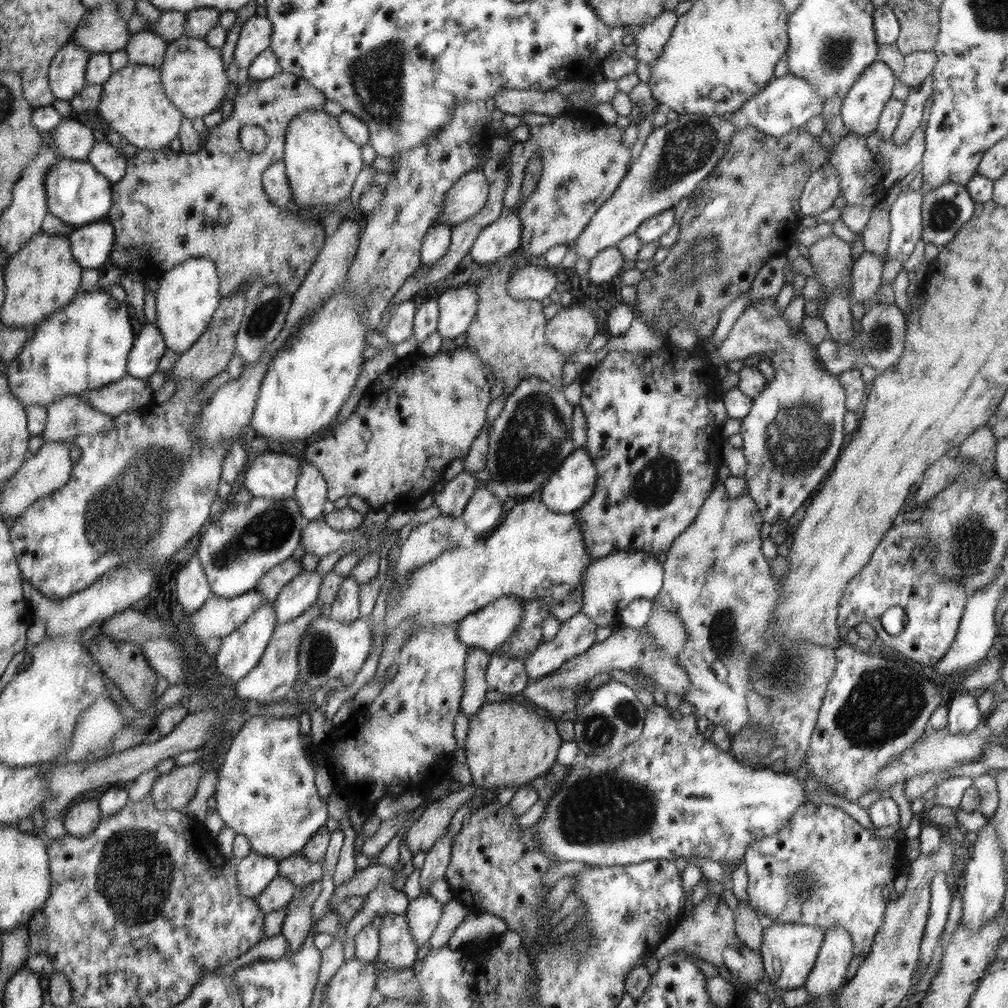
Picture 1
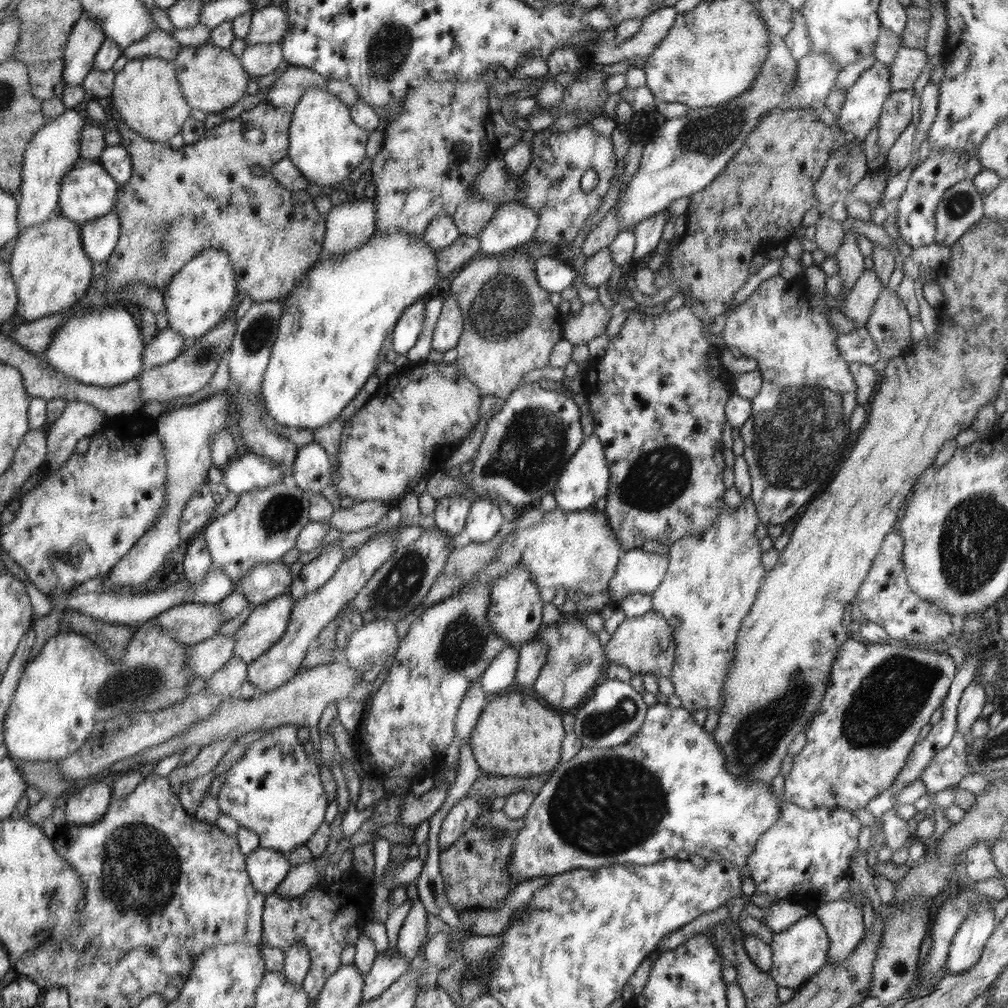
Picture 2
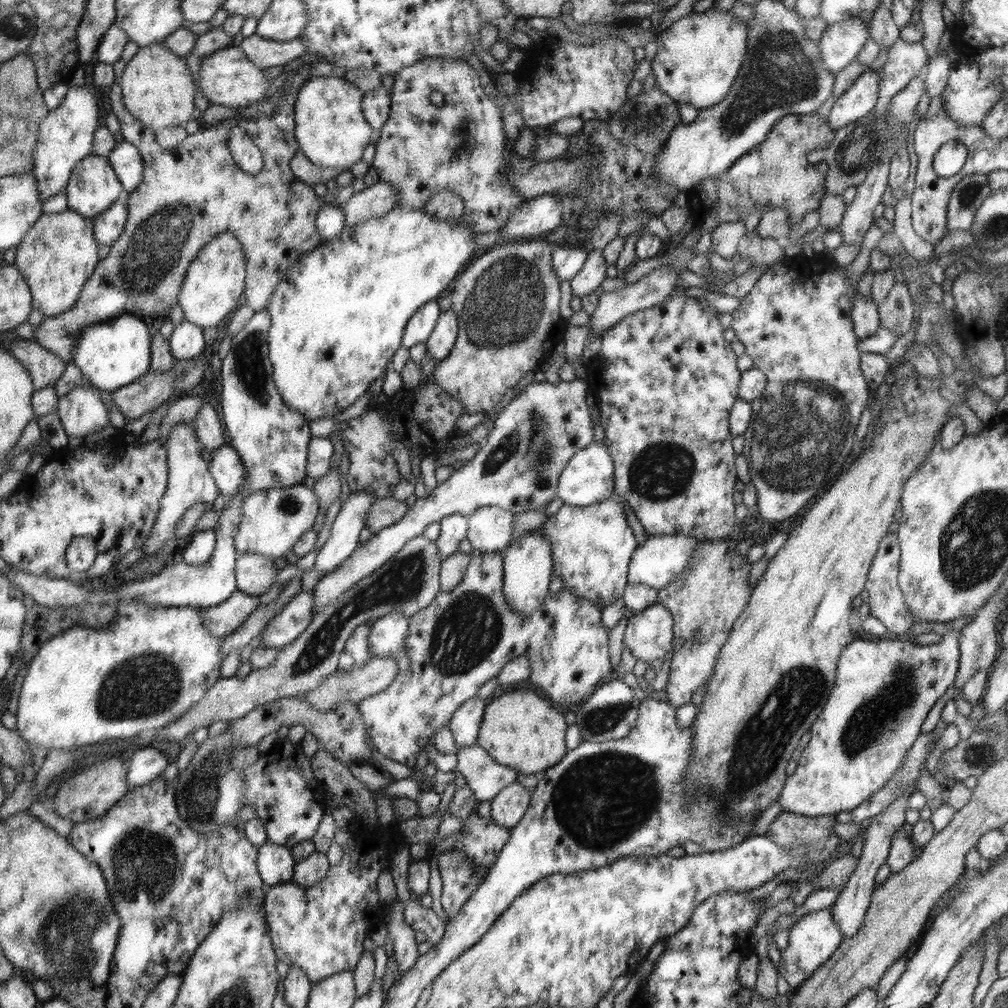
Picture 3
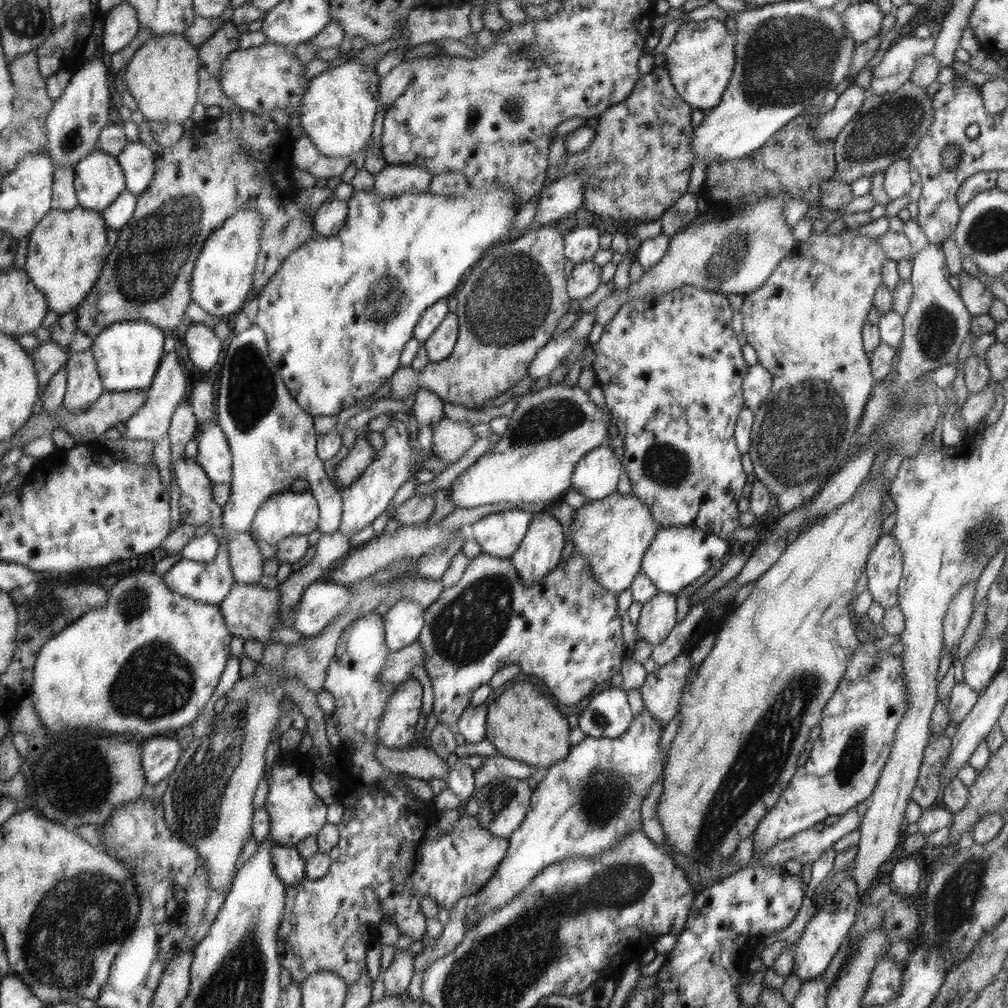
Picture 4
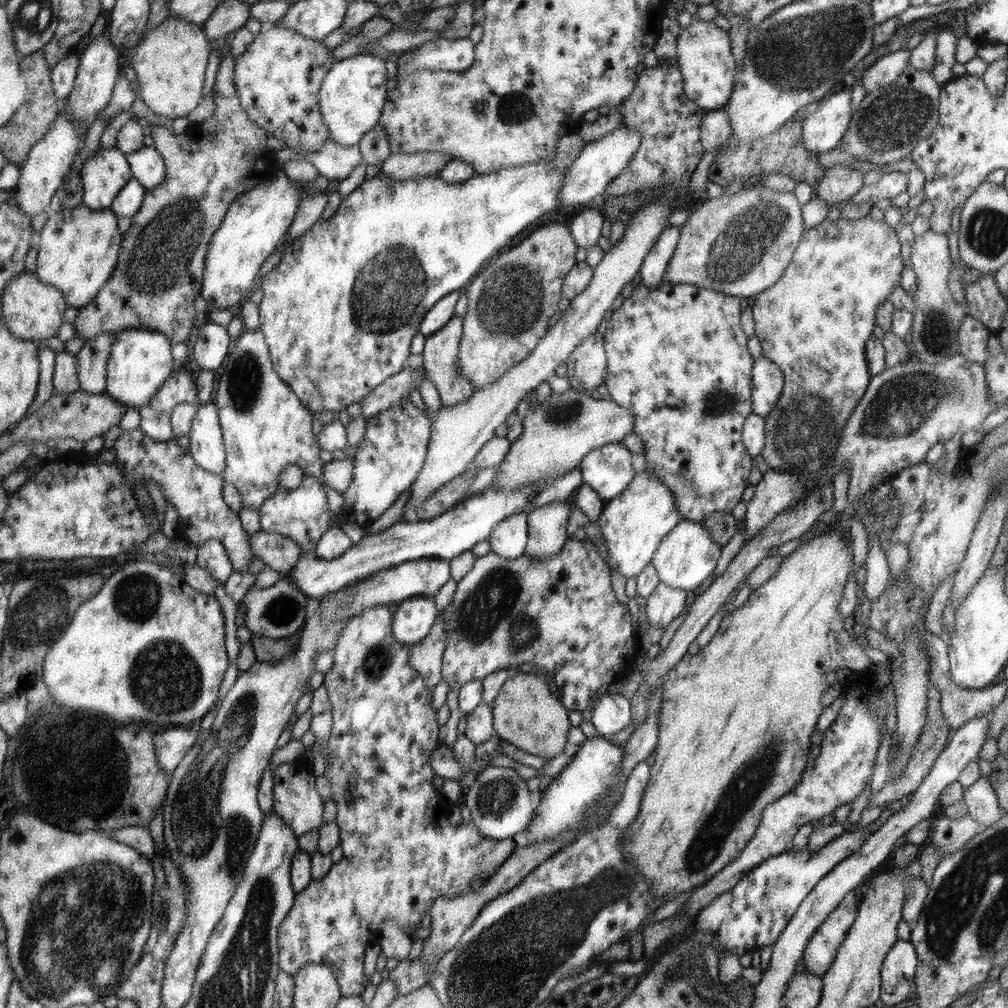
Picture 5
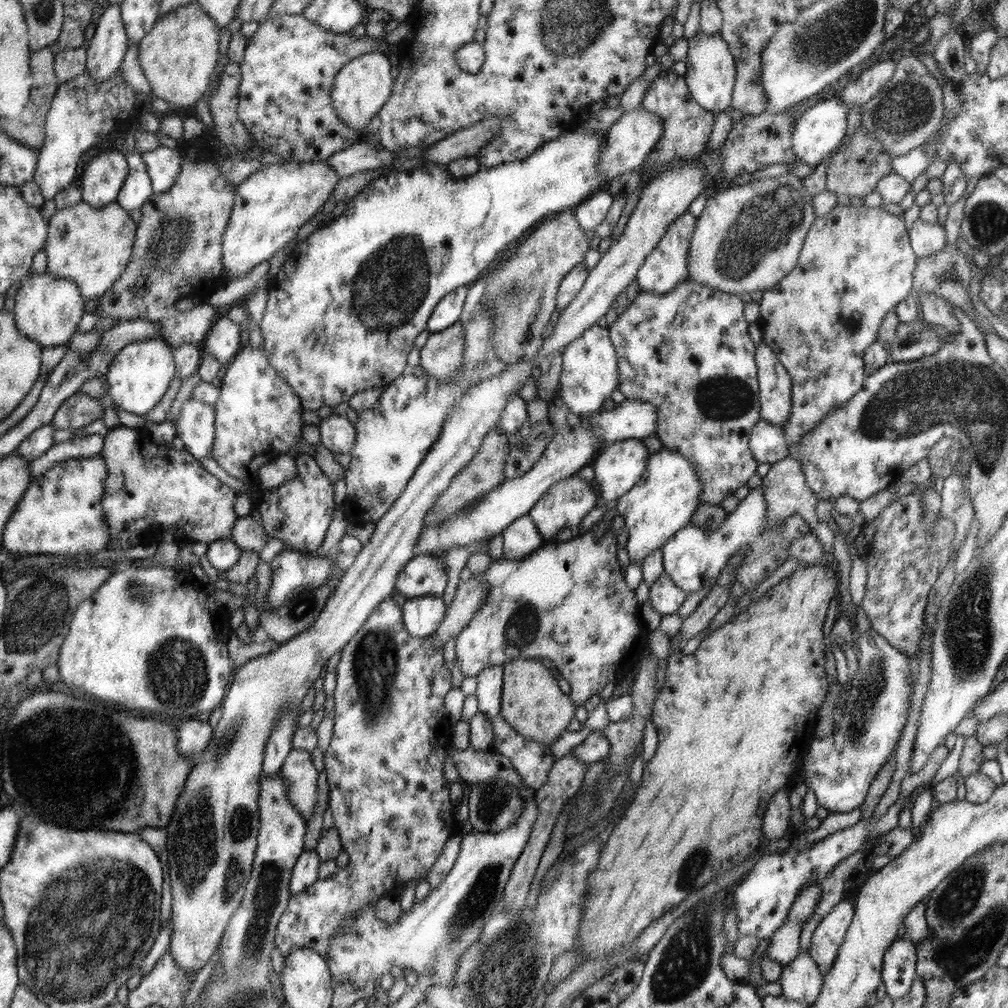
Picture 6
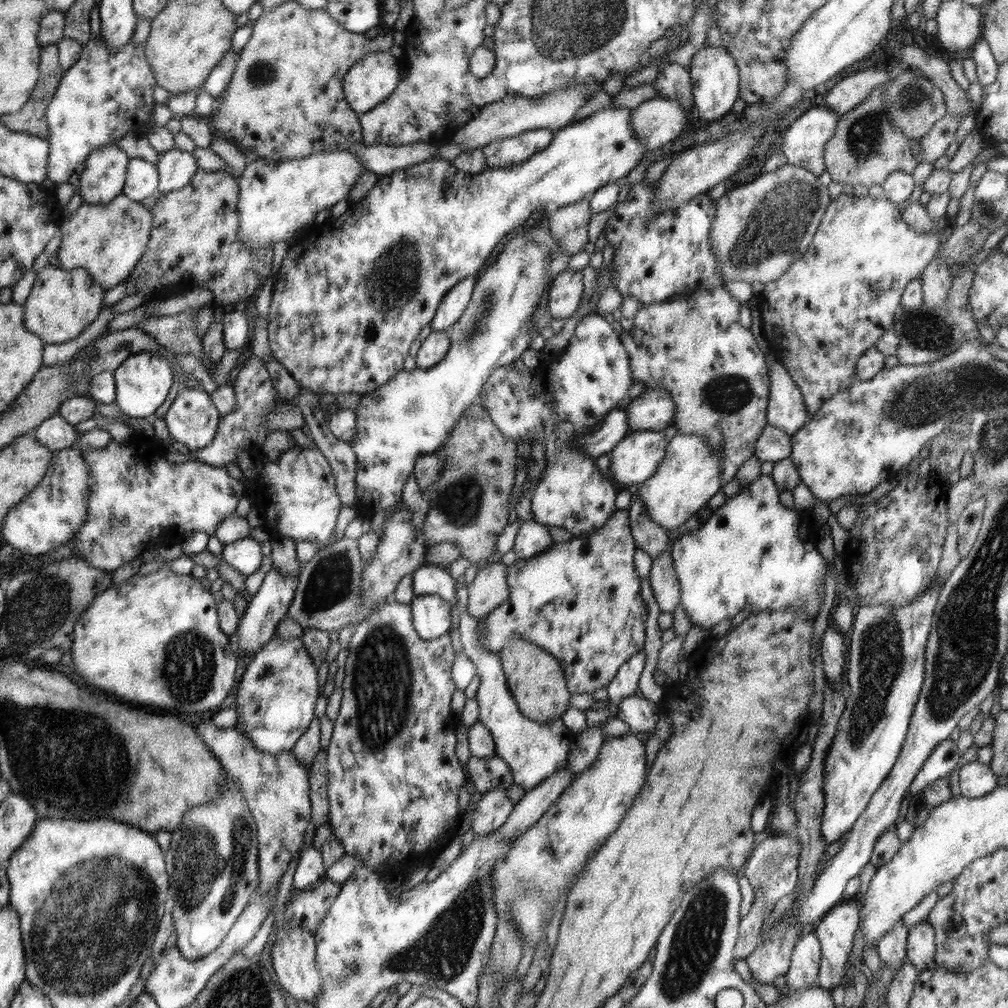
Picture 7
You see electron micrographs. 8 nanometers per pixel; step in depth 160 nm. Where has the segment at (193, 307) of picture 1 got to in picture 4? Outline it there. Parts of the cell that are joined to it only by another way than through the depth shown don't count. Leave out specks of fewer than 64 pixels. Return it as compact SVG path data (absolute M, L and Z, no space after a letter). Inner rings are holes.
M241 208L222 227L206 240L203 250L199 254L198 262L191 278L191 300L202 310L215 318L224 317L224 314L238 312L248 298L252 286L252 274L255 274L254 262L258 262L260 241L262 240L264 217L260 217L258 208Z

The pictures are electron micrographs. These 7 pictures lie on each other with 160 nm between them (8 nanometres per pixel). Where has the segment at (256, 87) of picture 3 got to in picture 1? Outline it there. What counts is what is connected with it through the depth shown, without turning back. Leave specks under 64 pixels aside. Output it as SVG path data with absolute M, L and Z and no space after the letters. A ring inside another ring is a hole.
M184 34L167 43L164 60L159 66L163 74L163 86L167 96L184 118L204 117L216 110L218 102L226 94L228 76L224 72L221 50L214 50L204 39Z

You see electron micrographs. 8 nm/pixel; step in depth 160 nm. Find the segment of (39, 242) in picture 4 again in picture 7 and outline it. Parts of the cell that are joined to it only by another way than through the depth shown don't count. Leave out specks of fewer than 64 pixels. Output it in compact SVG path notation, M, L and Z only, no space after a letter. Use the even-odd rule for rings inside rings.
M119 194L105 205L85 202L76 212L66 211L60 227L62 241L57 251L58 264L68 271L87 269L96 284L114 288L131 275L146 254L154 225L155 214L151 209L146 209L141 201L132 200L125 194Z

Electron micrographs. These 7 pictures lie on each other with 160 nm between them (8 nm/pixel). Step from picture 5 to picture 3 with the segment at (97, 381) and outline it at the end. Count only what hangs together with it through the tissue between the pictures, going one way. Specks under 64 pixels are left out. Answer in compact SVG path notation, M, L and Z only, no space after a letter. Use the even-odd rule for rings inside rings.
M84 377L83 385L59 398L57 411L69 438L88 438L111 424L109 410L99 391Z

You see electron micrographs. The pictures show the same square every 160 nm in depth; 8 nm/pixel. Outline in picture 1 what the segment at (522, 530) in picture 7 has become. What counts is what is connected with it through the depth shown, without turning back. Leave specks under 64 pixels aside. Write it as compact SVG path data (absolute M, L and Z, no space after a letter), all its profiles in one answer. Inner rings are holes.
M478 486L460 517L467 528L483 537L494 531L501 523L504 512L502 508L503 504L500 504L500 499L493 492L486 486Z

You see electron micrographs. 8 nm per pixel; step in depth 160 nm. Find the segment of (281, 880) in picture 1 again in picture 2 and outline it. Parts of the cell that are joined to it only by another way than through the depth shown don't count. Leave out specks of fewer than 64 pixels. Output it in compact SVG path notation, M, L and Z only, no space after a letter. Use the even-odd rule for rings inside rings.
M314 857L310 862L290 867L286 878L277 884L275 892L280 897L296 899L296 897L304 895L312 886L314 887L314 882L321 882L316 880L317 859L318 857Z

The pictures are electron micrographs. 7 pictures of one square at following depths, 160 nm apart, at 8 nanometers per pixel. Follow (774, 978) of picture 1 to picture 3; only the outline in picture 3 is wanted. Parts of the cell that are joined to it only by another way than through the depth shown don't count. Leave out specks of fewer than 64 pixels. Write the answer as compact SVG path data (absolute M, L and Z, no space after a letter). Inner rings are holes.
M824 908L824 910L803 916L789 932L788 946L782 950L780 966L777 968L779 975L788 982L791 988L800 987L809 976L812 976L824 962L832 957L844 938L832 917L831 908Z

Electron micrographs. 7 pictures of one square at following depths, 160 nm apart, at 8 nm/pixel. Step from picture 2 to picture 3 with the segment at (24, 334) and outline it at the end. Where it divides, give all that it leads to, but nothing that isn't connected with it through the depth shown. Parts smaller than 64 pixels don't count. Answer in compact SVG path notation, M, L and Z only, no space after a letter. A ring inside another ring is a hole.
M303 64L294 75L288 77L284 84L285 95L279 102L278 111L270 115L260 115L260 130L258 136L254 136L256 144L263 154L263 169L258 174L246 174L231 156L228 148L230 130L237 124L244 124L248 128L248 116L238 115L237 118L223 120L214 127L202 127L196 134L186 137L176 148L165 149L155 139L155 132L136 120L124 106L121 89L113 83L110 89L110 106L116 118L120 121L120 132L126 142L138 148L144 165L142 182L128 195L126 206L128 220L123 233L111 244L110 252L101 260L95 268L94 274L83 286L79 300L70 311L62 315L44 317L39 326L33 327L34 337L40 346L59 356L66 362L74 358L74 348L78 344L79 336L84 329L92 325L103 323L118 315L132 313L133 315L150 318L159 322L172 306L179 302L180 292L184 280L186 280L188 267L197 258L200 251L217 236L231 232L240 241L246 252L247 263L247 287L244 288L245 304L252 306L254 311L259 311L268 306L275 289L284 282L287 271L297 263L304 255L315 250L322 242L321 234L316 227L316 215L325 205L321 197L314 194L314 189L308 194L308 214L306 214L306 202L292 202L294 194L290 192L290 184L296 181L291 169L294 154L299 150L299 144L295 139L294 95L312 77L308 71L308 64Z

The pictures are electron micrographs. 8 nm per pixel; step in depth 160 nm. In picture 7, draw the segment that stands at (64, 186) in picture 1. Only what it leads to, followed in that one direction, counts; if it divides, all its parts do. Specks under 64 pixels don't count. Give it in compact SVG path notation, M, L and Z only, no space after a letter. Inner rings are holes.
M116 144L92 151L80 175L79 195L86 203L105 205L123 194L130 159Z

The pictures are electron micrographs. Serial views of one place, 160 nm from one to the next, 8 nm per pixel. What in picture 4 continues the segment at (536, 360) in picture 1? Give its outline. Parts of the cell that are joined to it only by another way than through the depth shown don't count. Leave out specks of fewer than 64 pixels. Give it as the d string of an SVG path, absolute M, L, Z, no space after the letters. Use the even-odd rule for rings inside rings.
M532 227L524 234L501 241L470 269L462 280L460 290L454 294L457 299L455 312L459 315L459 336L452 354L446 360L429 362L422 372L411 366L399 368L389 381L392 387L390 398L405 400L409 394L422 387L431 390L444 401L462 404L467 409L484 410L492 398L510 390L527 376L532 360L554 336L556 324L568 312L570 304L564 274L565 242L560 230L554 227Z

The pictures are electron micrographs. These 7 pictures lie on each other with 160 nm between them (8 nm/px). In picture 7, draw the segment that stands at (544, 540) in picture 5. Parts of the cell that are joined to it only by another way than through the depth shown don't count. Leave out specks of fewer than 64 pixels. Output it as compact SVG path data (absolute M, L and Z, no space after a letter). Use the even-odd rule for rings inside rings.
M595 313L580 320L567 347L548 362L550 363L542 362L538 367L528 369L520 358L505 367L496 367L484 383L478 402L487 409L491 420L495 421L495 425L507 437L516 442L520 439L528 439L531 442L534 442L534 439L542 439L546 446L544 472L531 494L533 519L547 527L562 526L572 537L586 537L594 535L606 526L607 520L616 510L614 505L620 489L600 473L596 459L588 457L584 449L580 449L580 439L603 422L608 413L616 408L620 399L629 395L628 389L634 382L631 377L630 357L612 325L602 315Z

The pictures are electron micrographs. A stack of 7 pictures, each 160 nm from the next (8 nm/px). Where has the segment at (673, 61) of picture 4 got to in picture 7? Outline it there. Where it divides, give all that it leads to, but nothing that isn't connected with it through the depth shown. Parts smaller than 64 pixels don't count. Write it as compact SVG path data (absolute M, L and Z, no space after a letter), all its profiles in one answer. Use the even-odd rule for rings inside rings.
M704 45L694 54L688 68L692 80L692 94L695 118L704 120L722 119L731 112L739 99L739 71L735 60L724 47Z

